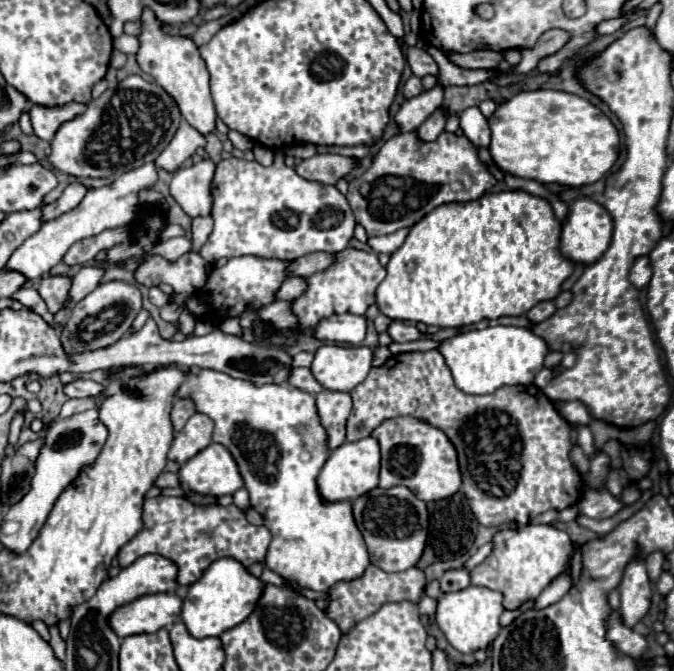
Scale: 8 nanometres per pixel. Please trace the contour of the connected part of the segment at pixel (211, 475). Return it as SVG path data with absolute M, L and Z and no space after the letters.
M210 444L192 456L186 464L180 466L178 478L184 490L216 498L234 494L244 486L236 462L232 456L228 456L228 450L222 444Z

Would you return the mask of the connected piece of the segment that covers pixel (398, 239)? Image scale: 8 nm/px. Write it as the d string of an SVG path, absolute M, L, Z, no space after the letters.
M402 228L402 230L398 230L398 232L394 232L394 234L388 234L388 236L370 236L368 238L368 244L372 246L372 250L378 254L378 252L386 252L386 254L392 254L394 250L398 250L400 246L402 246L402 242L404 242L404 238L406 238L406 234L408 234L408 230L410 228Z

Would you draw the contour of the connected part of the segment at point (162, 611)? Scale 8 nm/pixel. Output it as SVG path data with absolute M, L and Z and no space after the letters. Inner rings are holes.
M166 592L140 596L110 614L110 628L118 634L118 638L156 632L160 628L170 628L178 620L180 608L182 598L178 594Z

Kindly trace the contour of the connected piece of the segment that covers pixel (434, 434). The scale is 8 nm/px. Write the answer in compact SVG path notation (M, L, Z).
M398 416L396 420L386 420L384 424L380 424L380 428L372 432L372 436L380 442L382 450L380 488L406 486L424 502L442 500L458 492L462 478L458 470L456 450L438 428L412 416Z

